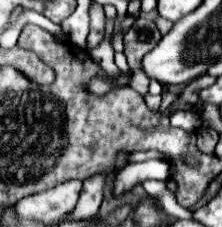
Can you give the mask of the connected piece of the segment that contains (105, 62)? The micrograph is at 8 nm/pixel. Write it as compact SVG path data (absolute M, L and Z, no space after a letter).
M106 21L106 39L100 43L98 49L90 49L88 53L92 55L94 61L100 63L100 67L102 67L108 75L114 75L114 77L116 77L116 73L122 73L122 71L120 71L120 69L116 67L116 63L114 63L114 49L112 49L112 45L110 45L112 27L114 27L114 21Z

